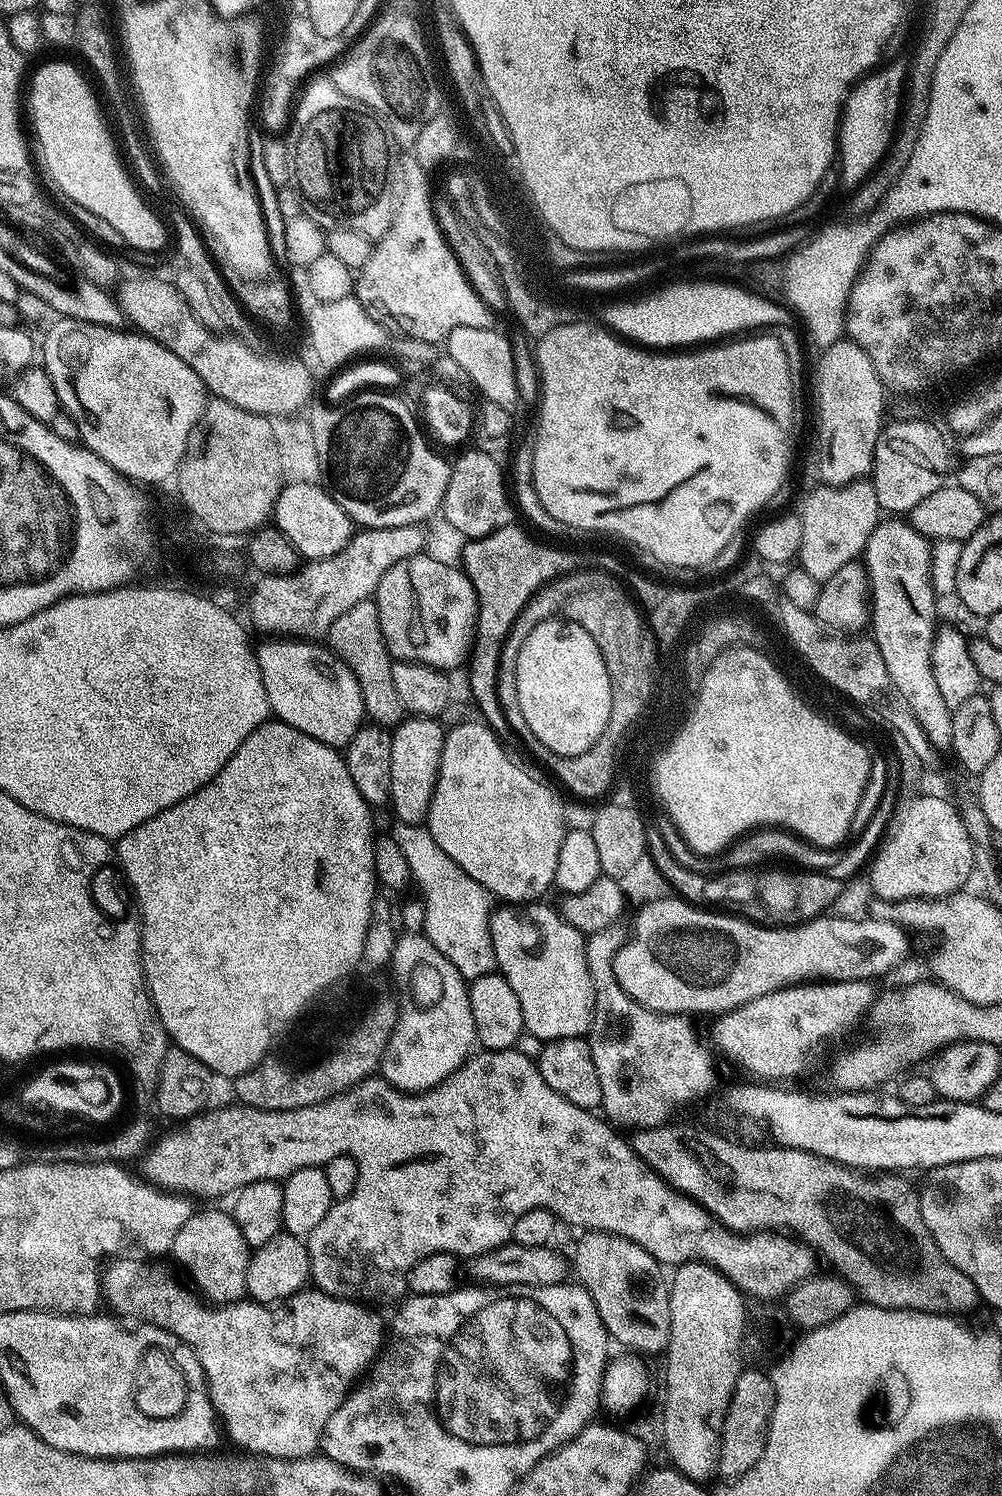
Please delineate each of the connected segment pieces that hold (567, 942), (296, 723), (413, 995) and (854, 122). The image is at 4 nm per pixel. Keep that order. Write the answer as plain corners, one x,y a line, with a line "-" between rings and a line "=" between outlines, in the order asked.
545,902
509,904
497,907
492,914
491,938
496,955
499,975
505,976
518,994
518,1006
522,1006
522,1018
527,1035
537,1036
540,1042
561,1040
562,1038
587,1037
592,1028
596,1009
594,982
586,966
585,933
579,932
570,922
566,922
555,907
=
272,638
264,643
268,644
259,645
259,647
256,648
256,657
258,658
258,666
262,670
262,686
266,686
266,698
268,699
271,715
284,724
294,726
294,730
302,730
302,734
310,734
310,738
314,738
326,746
330,746
337,750
347,748
350,738
354,738
354,734
362,727
366,720
364,703
362,702
362,690
358,686
358,682
354,678
354,674
351,670
332,653
331,648
320,642
305,642
303,640
294,640
291,638
=
424,933
408,938
401,934
397,937
390,965
391,972
392,980
396,983
398,1011
396,1025
388,1039
378,1072
387,1084
392,1084
400,1092
425,1092
457,1072
477,1043
474,1014
470,1014
469,981
458,974
454,962
450,962
450,958
446,958
446,954
442,954
442,950
438,950
=
893,59
884,71
864,76
849,92
842,109
838,133
838,168
843,189
858,188
887,155
888,145
891,143
902,108
907,77
907,63

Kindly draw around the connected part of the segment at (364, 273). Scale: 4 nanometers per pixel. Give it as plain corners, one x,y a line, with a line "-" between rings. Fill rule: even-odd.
412,154
391,161
394,173
392,225
373,247
370,262
358,269
354,295
365,306
381,304
404,327
403,335
439,345
447,341
450,330
458,330
458,326
493,327
494,314
472,289
440,233
436,215
432,213
434,189
428,185
429,169
420,165
415,155
408,155

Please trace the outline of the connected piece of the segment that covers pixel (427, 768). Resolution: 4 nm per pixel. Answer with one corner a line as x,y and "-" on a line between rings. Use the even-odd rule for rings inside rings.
426,716
406,718
391,729
390,742
390,808
395,819
402,824
424,824
428,807
434,794
434,786
440,769
440,755
444,745
445,725

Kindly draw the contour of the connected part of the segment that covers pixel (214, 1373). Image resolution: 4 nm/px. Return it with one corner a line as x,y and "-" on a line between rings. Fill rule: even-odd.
116,1260
112,1265
105,1267
102,1272
102,1296
116,1312
121,1312
124,1316
137,1316
149,1325
155,1326
165,1333
173,1332
180,1340
185,1340
190,1347
196,1351
196,1356
200,1359
200,1368
204,1371
204,1376
208,1379
207,1399
212,1402
212,1409
216,1412
219,1423
228,1431
228,1436
245,1453
256,1452
257,1457
270,1456
273,1460
297,1460
303,1456
311,1456
320,1447
320,1439
324,1433
326,1422
330,1422
330,1414
342,1406
342,1402
348,1397
357,1383
356,1375
367,1373
371,1363
380,1354
380,1349
386,1340
386,1320
379,1316
379,1311
365,1306
354,1300
340,1300
337,1296
331,1296
319,1290
301,1290
295,1292
289,1300
283,1301
282,1306
269,1306
258,1304
251,1299
245,1298
234,1304
222,1304
219,1306
209,1306
191,1287
179,1284
166,1269
160,1264
147,1264
144,1260

